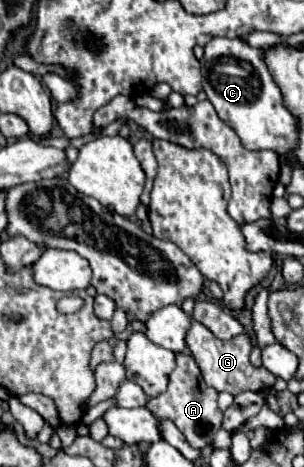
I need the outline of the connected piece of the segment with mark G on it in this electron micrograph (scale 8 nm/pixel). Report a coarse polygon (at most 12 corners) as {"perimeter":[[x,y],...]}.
{"perimeter":[[192,321],[186,345],[204,381],[238,395],[276,379],[252,367],[246,335],[220,341]]}

